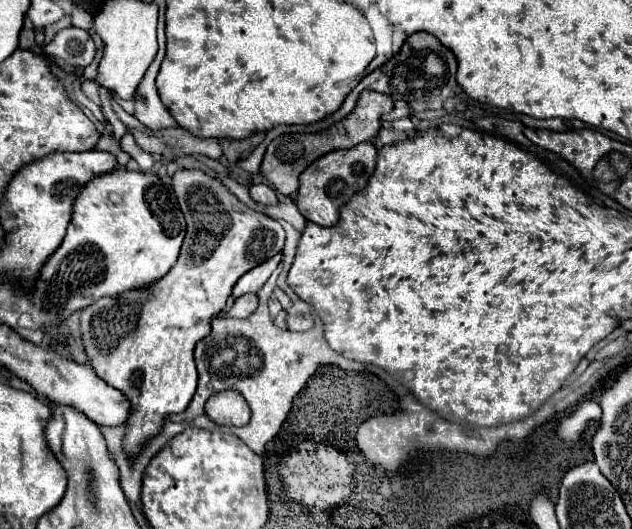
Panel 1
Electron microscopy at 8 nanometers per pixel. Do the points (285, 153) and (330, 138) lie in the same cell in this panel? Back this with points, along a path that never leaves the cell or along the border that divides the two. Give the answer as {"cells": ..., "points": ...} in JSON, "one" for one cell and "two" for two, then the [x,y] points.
{"cells":"one","points":[[298,144]]}

